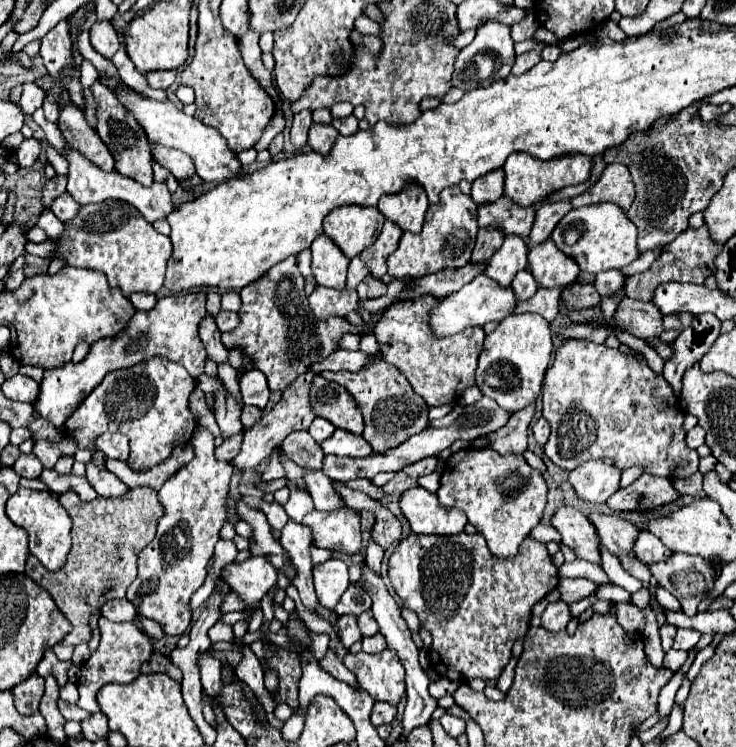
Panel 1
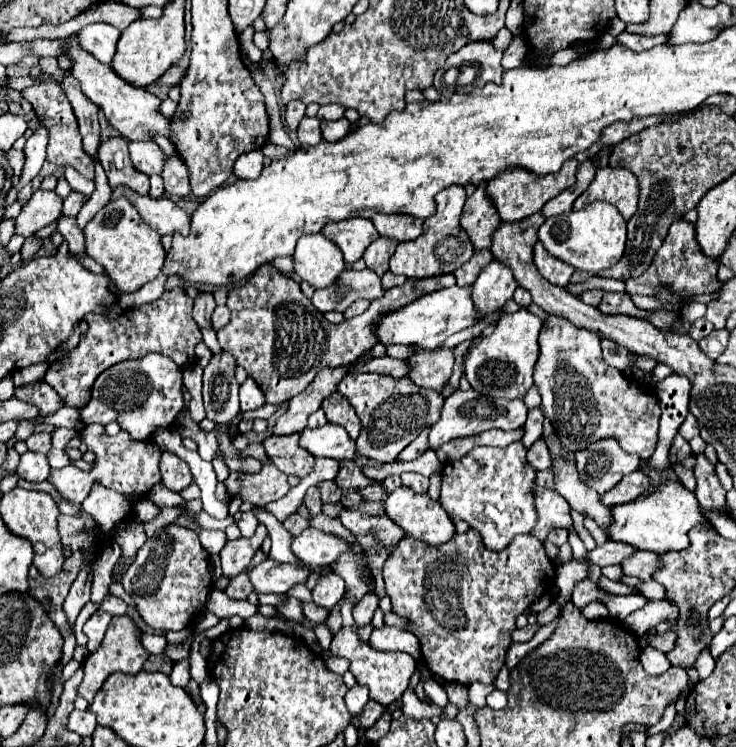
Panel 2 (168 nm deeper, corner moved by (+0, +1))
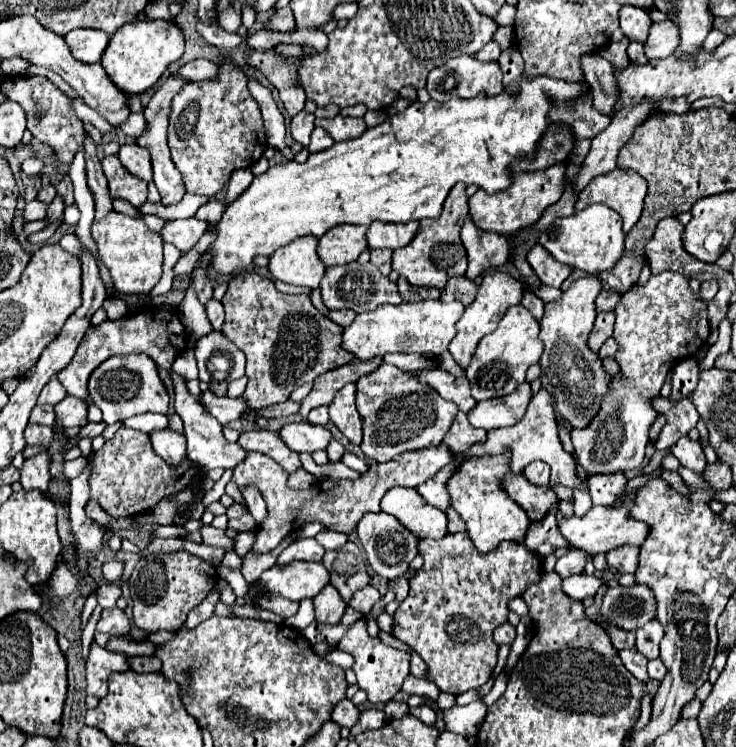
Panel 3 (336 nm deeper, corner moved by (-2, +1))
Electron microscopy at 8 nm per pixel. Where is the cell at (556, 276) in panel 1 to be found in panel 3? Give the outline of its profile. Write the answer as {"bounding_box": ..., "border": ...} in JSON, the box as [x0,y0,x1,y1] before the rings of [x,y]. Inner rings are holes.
{"bounding_box":[526,244,574,288],"border":[[[534,244],[528,254],[526,254],[526,260],[528,264],[532,266],[534,274],[538,276],[538,280],[546,286],[554,286],[554,288],[560,288],[562,282],[570,276],[570,272],[574,270],[572,266],[568,264],[562,264],[558,262],[556,258],[550,256],[548,250],[544,250],[540,244]]]}

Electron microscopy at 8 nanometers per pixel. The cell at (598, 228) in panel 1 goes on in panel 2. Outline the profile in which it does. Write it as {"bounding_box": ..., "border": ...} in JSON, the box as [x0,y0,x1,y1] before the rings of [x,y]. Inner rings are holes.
{"bounding_box":[538,202,626,274],"border":[[[590,202],[582,210],[548,218],[540,226],[538,238],[552,256],[572,264],[576,270],[598,274],[622,258],[626,248],[626,220],[608,202]]]}

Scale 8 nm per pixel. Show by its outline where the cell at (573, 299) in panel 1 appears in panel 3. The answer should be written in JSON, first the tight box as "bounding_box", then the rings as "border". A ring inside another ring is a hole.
{"bounding_box":[596,290,620,310],"border":[[[602,290],[600,296],[596,298],[596,308],[602,310],[614,310],[614,304],[620,300],[620,294],[612,294],[610,290]]]}

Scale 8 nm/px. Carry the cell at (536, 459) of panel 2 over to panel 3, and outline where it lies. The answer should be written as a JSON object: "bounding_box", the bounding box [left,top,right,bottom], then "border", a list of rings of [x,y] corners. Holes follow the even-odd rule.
{"bounding_box":[524,462,550,486],"border":[[[532,462],[524,468],[524,476],[528,482],[532,482],[534,486],[548,486],[550,482],[550,470],[546,462]]]}

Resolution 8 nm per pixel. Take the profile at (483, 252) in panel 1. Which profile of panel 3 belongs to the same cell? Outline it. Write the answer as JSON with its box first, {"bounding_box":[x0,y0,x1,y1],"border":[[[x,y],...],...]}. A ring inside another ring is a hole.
{"bounding_box":[440,276,478,308],"border":[[[460,276],[460,278],[452,278],[452,282],[448,282],[448,290],[442,292],[440,300],[442,302],[460,300],[464,304],[464,308],[466,308],[476,298],[476,292],[478,292],[476,282],[470,282],[466,276]]]}

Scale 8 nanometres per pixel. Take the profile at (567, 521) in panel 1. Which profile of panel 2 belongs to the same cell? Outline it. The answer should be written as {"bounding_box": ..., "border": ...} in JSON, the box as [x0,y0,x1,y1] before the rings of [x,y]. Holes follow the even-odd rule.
{"bounding_box":[532,486,572,540],"border":[[[536,486],[536,512],[538,512],[538,524],[534,526],[532,534],[536,538],[546,540],[548,532],[554,528],[572,528],[572,516],[568,502],[554,490],[546,490]]]}

